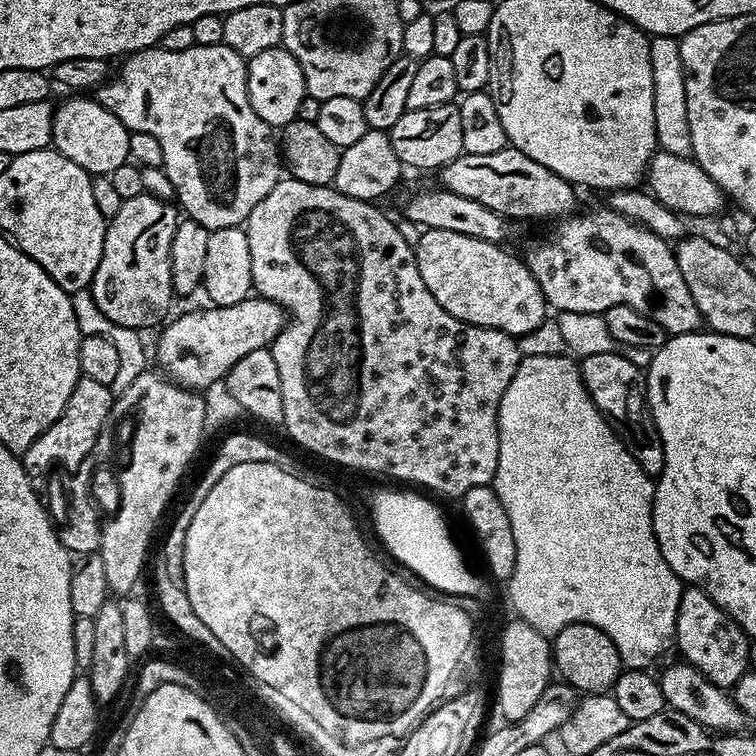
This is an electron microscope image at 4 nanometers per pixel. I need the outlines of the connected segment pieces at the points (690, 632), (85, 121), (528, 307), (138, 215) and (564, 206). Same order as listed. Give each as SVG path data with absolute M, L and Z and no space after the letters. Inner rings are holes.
M685 587L680 605L678 606L678 618L676 619L676 634L674 637L675 647L680 647L680 652L685 661L693 664L707 680L714 682L720 688L730 690L742 678L744 672L749 671L748 649L750 647L749 637L744 635L739 624L726 615L726 613L715 604L701 588Z
M76 94L64 105L57 107L52 115L51 147L61 152L70 162L78 162L82 170L92 176L106 176L118 166L129 163L130 133L127 126L110 110L106 110L96 101L84 94Z
M433 228L425 230L414 246L418 274L422 274L426 290L434 294L442 310L454 314L464 324L497 328L523 338L543 326L546 301L528 265L506 249L482 238L470 238L470 234Z
M147 194L120 201L118 214L107 221L102 262L94 270L90 291L98 310L118 326L137 330L163 325L169 319L174 293L170 278L170 246L178 223L177 209Z
M506 147L498 150L498 154L470 154L464 152L458 158L454 158L444 168L439 169L438 176L445 189L454 194L462 194L462 198L474 198L474 202L482 202L482 206L490 206L500 216L506 216L513 222L519 220L552 220L571 216L577 211L576 192L577 189L566 178L554 174L542 162L534 162L522 150L514 147Z

